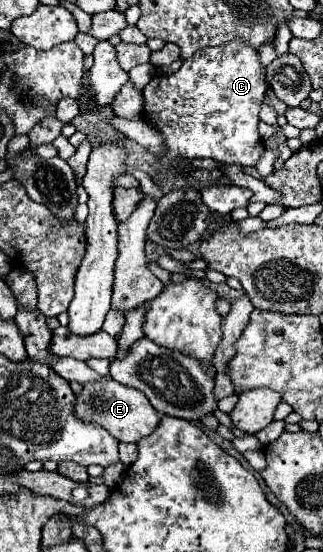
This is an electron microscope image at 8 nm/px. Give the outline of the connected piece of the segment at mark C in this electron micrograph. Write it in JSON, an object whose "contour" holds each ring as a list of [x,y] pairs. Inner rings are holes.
{"contour":[[[242,38],[198,50],[178,72],[154,76],[144,88],[144,112],[162,132],[168,146],[168,168],[186,170],[178,158],[212,158],[222,164],[256,166],[264,152],[258,134],[258,112],[266,94],[258,50]]]}

